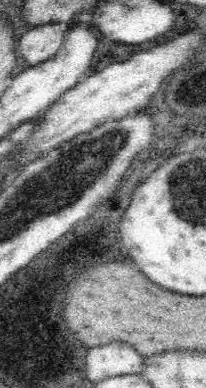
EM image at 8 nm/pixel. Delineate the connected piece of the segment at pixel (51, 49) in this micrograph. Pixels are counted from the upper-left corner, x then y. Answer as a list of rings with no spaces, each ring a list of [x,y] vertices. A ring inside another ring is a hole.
[[[48,23],[35,26],[20,38],[18,51],[22,56],[22,65],[34,66],[48,60],[62,46],[66,23]]]

